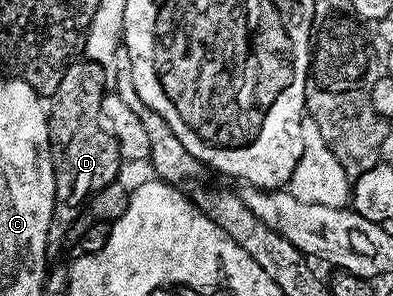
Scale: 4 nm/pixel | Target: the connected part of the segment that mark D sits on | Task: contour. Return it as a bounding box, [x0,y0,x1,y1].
[47,59,124,258]

